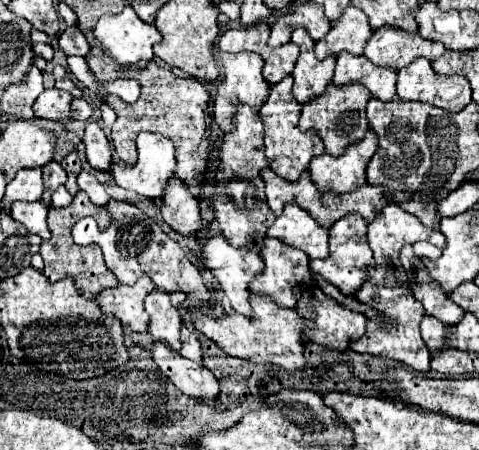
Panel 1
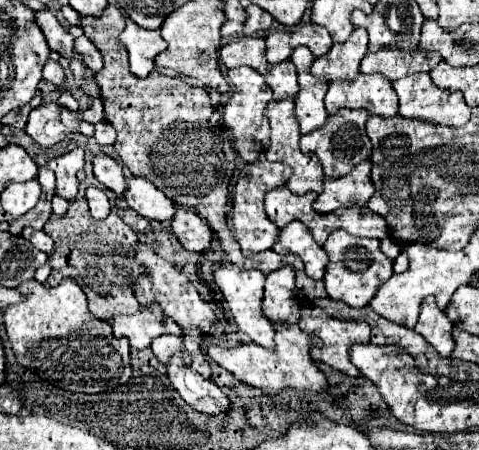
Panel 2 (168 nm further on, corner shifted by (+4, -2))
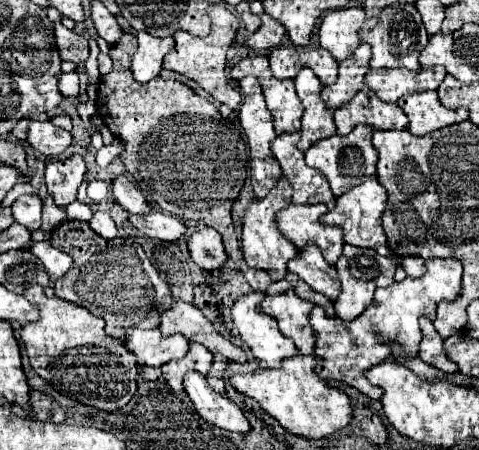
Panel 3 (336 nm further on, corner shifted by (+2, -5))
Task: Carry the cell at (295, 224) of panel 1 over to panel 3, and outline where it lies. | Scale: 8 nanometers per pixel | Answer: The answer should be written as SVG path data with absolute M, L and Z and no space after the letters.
M309 242L305 250L299 252L297 258L289 260L289 272L299 274L313 290L325 294L329 300L335 300L339 296L339 278L333 266L321 258L321 250Z

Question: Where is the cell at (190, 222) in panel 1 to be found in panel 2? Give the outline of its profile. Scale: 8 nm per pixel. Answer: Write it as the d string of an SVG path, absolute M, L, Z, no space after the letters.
M179 209L175 213L175 219L171 219L171 227L173 227L173 233L177 235L179 243L187 251L203 253L213 239L211 227L195 211Z

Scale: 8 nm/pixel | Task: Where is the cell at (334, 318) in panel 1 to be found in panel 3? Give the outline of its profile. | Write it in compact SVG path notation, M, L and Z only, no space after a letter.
M429 258L425 260L425 274L421 274L421 278L407 276L400 282L394 281L385 288L377 288L373 304L359 318L343 324L337 320L337 332L315 332L315 356L323 358L317 366L317 374L323 380L341 380L357 388L361 394L379 400L383 390L369 384L369 380L365 378L365 370L385 358L391 358L391 352L381 338L385 336L399 342L405 350L405 356L415 356L421 342L417 318L425 314L433 320L439 302L451 302L453 298L457 298L457 294L461 292L461 274L463 266L455 258Z

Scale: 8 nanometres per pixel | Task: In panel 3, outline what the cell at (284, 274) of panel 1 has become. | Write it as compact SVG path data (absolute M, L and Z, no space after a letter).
M293 290L265 296L261 302L261 310L279 322L281 334L295 342L299 354L313 354L315 338L309 326L309 312L313 310L313 306L315 304L297 298Z

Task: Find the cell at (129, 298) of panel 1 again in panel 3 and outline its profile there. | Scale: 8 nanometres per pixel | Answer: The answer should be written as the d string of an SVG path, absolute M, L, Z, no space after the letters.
M127 328L125 348L137 356L139 364L163 366L169 360L185 356L187 340L181 334L163 338L159 328L151 328L151 330Z

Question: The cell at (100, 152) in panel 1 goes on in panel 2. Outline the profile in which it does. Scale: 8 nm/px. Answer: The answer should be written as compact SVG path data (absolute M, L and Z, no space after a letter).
M101 153L93 159L93 173L99 179L99 183L103 183L113 193L117 193L117 197L123 197L123 193L127 191L127 181L125 181L123 169L109 155Z

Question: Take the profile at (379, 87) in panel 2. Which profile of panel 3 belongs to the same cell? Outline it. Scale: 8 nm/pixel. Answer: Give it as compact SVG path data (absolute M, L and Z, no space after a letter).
M363 88L361 94L353 96L353 102L333 112L337 134L349 134L353 126L367 124L375 130L405 130L409 120L407 114L395 102L381 102L373 90Z

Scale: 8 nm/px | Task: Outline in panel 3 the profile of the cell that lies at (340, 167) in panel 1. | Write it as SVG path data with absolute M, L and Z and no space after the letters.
M373 176L373 178L367 178L363 184L355 186L353 190L349 190L347 194L341 194L337 198L337 202L335 202L335 208L321 216L321 222L323 224L337 224L337 226L341 226L347 244L373 248L379 254L387 256L389 248L387 248L387 242L385 242L385 232L381 228L381 214L385 210L385 202L387 202L387 192L385 192L385 188L379 186L377 176Z

